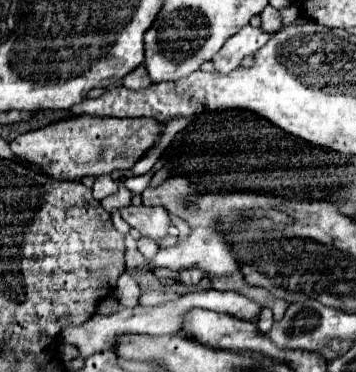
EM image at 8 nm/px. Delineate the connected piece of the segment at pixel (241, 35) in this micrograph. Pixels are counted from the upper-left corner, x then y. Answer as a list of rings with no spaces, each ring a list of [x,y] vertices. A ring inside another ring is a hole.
[[[250,25],[242,27],[234,37],[230,37],[222,49],[216,53],[216,57],[212,59],[214,63],[214,71],[216,73],[230,73],[232,69],[236,69],[240,65],[240,61],[252,53],[256,53],[262,45],[266,45],[266,41],[270,39],[270,33],[262,31],[262,29],[254,29]]]

